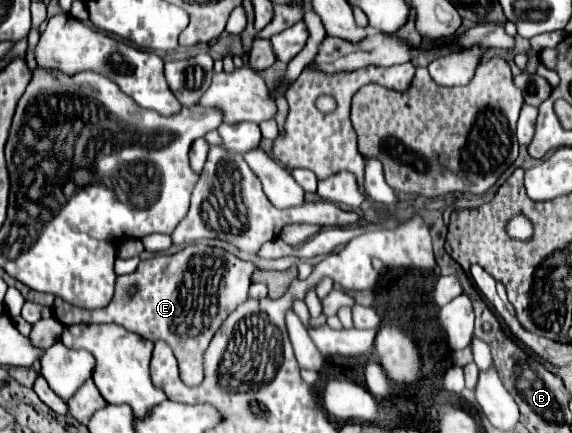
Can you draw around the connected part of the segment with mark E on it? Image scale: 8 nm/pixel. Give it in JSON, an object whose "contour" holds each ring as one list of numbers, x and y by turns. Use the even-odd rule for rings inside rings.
{"contour":[[192,244,170,256,152,256,142,260,132,274,118,276,114,298,106,308,82,310,62,298,56,298,54,316,66,326,82,322,116,322,150,342,164,340,178,358,180,378,186,384,196,386,204,378,202,354,228,314,248,298,252,272,254,266,250,262,236,258,230,252,204,244],[130,284,138,288,134,296,126,296]]}

